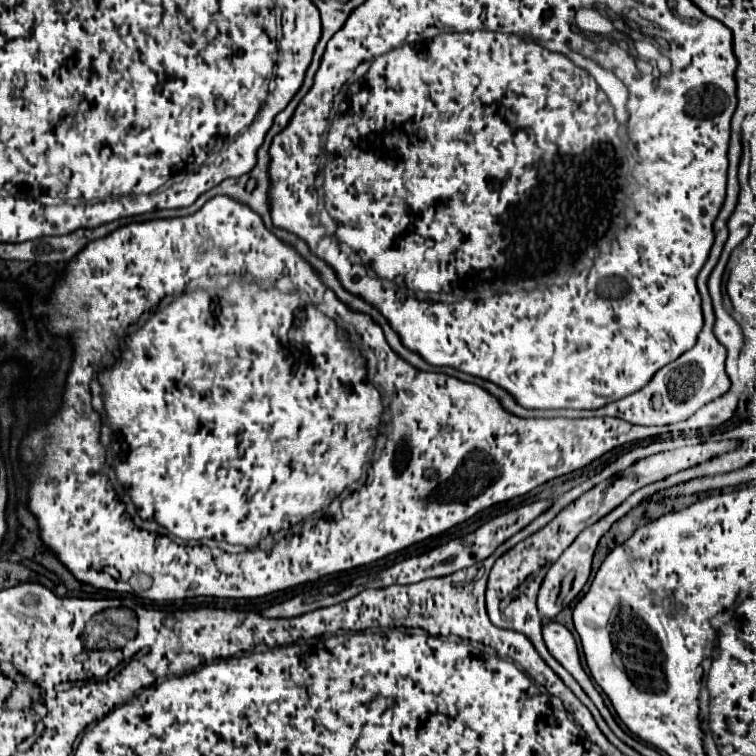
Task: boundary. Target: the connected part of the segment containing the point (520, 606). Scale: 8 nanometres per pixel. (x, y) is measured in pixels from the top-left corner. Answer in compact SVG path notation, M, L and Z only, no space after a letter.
M610 479L610 481L596 485L592 491L588 491L586 495L576 499L572 505L568 505L562 513L558 513L558 517L550 525L546 525L544 529L540 529L538 533L534 533L532 537L524 539L514 549L504 553L494 563L494 567L490 571L490 579L488 579L488 589L486 589L486 605L488 605L490 621L496 627L524 633L532 641L532 645L536 647L540 657L546 661L546 665L550 669L554 669L554 673L566 683L566 687L570 687L572 693L590 709L590 713L594 715L594 719L604 735L612 735L612 731L606 727L598 709L590 703L590 697L582 691L582 687L574 681L574 677L548 653L546 645L542 641L542 621L540 621L540 615L536 609L536 595L538 595L540 583L542 583L548 567L562 555L562 551L568 549L568 545L580 535L580 531L584 531L586 527L590 527L592 523L596 523L598 519L608 515L612 509L616 509L616 483L612 483L612 479Z

